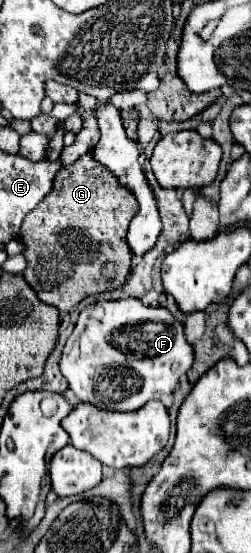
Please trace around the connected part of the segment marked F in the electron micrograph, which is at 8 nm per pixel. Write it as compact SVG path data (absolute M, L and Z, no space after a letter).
M120 298L94 302L80 312L76 328L64 346L60 370L80 402L90 402L104 410L134 412L146 402L160 400L164 394L170 394L176 388L180 376L190 370L192 362L194 348L184 336L184 326L168 308L144 306L138 298Z

